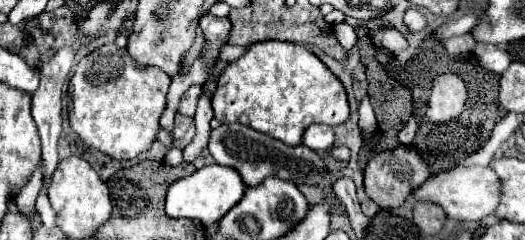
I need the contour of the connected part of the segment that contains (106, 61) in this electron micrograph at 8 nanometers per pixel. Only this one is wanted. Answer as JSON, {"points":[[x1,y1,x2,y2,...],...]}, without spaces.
{"points":[[108,43,108,45,102,45,100,49,92,51,90,55,86,55,72,79,70,79,70,85,72,85,72,109,68,111,68,121,70,121,70,127,72,131,90,147,98,149,100,153,116,159,116,161,130,161,130,159,136,159,140,153,148,151,158,135,158,129,160,129,160,115,166,107,166,93,168,93,168,87,170,87,170,77,158,69,158,67,140,67,136,65,126,49,118,49,114,43]]}

